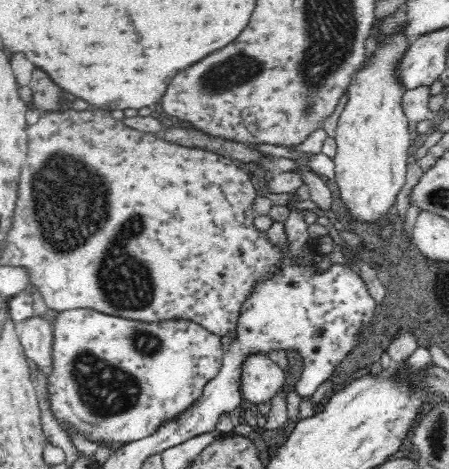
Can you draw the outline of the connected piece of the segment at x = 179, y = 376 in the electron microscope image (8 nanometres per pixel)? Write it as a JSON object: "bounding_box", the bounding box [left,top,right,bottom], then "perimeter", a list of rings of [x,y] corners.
{"bounding_box":[46,308,223,445],"perimeter":[[[69,308],[68,310],[58,311],[57,317],[55,317],[55,321],[53,321],[53,343],[50,351],[50,359],[53,360],[51,363],[51,375],[47,375],[47,392],[46,399],[48,399],[48,409],[50,413],[52,413],[52,417],[54,417],[54,421],[58,423],[58,427],[68,435],[70,443],[73,443],[75,439],[73,439],[73,435],[71,435],[71,431],[75,433],[75,437],[77,435],[83,435],[83,439],[87,439],[87,441],[91,441],[91,443],[95,443],[95,445],[109,445],[109,443],[123,443],[123,445],[127,445],[127,443],[133,443],[135,441],[139,441],[145,437],[149,437],[149,435],[155,435],[157,431],[153,431],[155,427],[163,427],[165,423],[169,423],[169,421],[173,421],[173,419],[177,419],[177,417],[181,417],[189,407],[193,407],[199,399],[201,399],[202,391],[204,385],[209,383],[209,381],[216,379],[222,365],[222,355],[223,355],[223,345],[220,342],[220,336],[214,334],[212,331],[207,330],[207,328],[201,326],[200,323],[195,322],[195,320],[185,319],[185,318],[169,318],[164,320],[157,320],[155,322],[146,322],[145,320],[134,320],[127,319],[123,316],[114,316],[107,315],[105,312],[100,312],[94,310],[93,308]]]}

